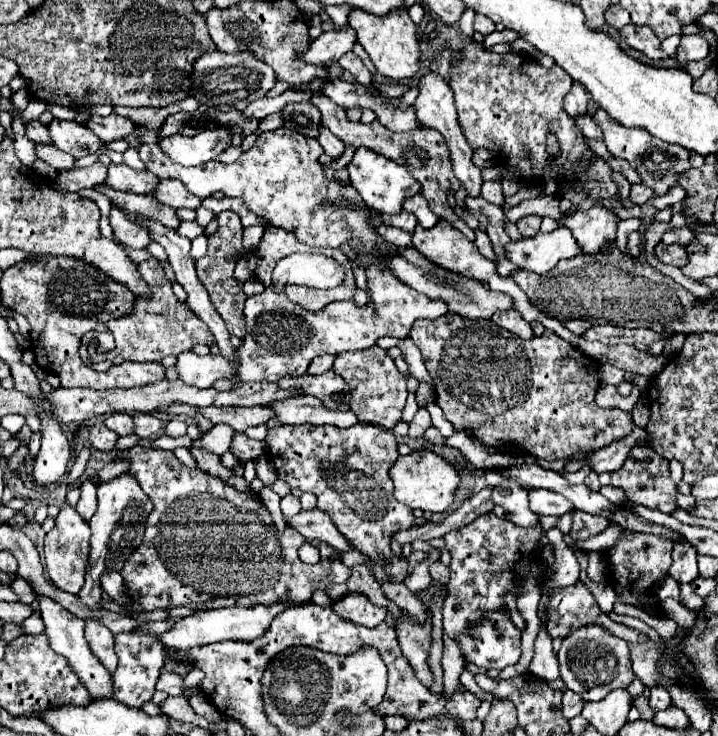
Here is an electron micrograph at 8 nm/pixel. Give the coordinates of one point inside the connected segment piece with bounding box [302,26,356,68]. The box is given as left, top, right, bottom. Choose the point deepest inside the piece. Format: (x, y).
(333, 44)

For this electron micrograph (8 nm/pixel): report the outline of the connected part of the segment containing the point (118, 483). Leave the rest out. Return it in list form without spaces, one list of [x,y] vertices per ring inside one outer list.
[[[120,474],[98,486],[98,510],[88,522],[92,528],[90,566],[86,572],[86,582],[78,594],[88,608],[100,610],[100,598],[102,598],[100,576],[104,572],[122,570],[122,564],[128,560],[130,552],[134,552],[134,548],[138,548],[138,544],[142,542],[144,524],[150,512],[152,512],[152,502],[146,496],[146,492],[138,486],[138,480],[132,474]]]

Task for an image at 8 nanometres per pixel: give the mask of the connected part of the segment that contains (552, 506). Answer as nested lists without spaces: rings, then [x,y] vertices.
[[[530,490],[530,508],[540,516],[564,516],[574,510],[574,504],[550,490]]]

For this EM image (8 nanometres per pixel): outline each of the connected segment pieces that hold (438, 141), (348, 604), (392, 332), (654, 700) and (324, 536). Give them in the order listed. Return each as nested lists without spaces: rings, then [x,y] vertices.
[[[318,94],[312,98],[312,104],[322,112],[322,124],[332,130],[340,140],[344,140],[346,144],[350,144],[352,148],[370,148],[370,150],[376,150],[378,154],[390,158],[390,160],[398,160],[398,164],[414,170],[410,172],[420,184],[422,184],[422,196],[428,200],[428,206],[430,210],[440,216],[442,220],[454,224],[456,230],[460,230],[468,240],[474,240],[474,230],[468,228],[468,224],[458,218],[454,214],[454,210],[450,208],[448,204],[448,192],[456,192],[460,188],[458,184],[458,178],[452,174],[452,168],[450,168],[450,152],[446,148],[446,140],[442,140],[442,134],[432,130],[432,128],[418,128],[414,132],[404,132],[404,134],[398,134],[398,132],[390,132],[388,128],[382,128],[382,124],[378,124],[378,120],[374,120],[372,124],[362,124],[362,122],[350,122],[346,118],[346,112],[342,106],[334,104],[328,96],[324,94]]]
[[[348,594],[348,596],[340,598],[338,602],[332,604],[332,610],[342,620],[352,622],[352,624],[360,624],[360,626],[368,626],[368,628],[378,626],[386,618],[384,608],[370,604],[370,600],[366,600],[364,596],[358,596],[358,594]]]
[[[384,262],[378,266],[368,266],[366,276],[372,304],[360,308],[350,300],[332,302],[318,312],[310,312],[290,302],[280,288],[266,288],[262,294],[250,296],[244,304],[248,332],[240,348],[234,352],[234,360],[228,360],[222,354],[198,356],[194,352],[182,352],[176,362],[180,380],[196,388],[210,388],[220,378],[242,382],[278,382],[284,376],[302,376],[306,374],[310,362],[320,354],[364,350],[374,346],[382,336],[406,338],[418,318],[434,320],[448,312],[444,300],[432,300],[412,290],[398,280]]]
[[[654,686],[654,688],[652,688],[652,694],[650,694],[650,706],[652,706],[652,710],[654,710],[654,712],[664,710],[664,708],[670,706],[670,704],[672,704],[672,698],[670,698],[668,690],[662,688],[662,686]]]
[[[314,508],[314,510],[302,510],[292,518],[286,518],[286,524],[296,528],[306,540],[322,540],[326,544],[330,544],[336,550],[352,550],[346,548],[346,540],[342,540],[342,536],[338,536],[338,530],[334,528],[334,524],[330,524],[330,516],[326,516],[326,512]]]

